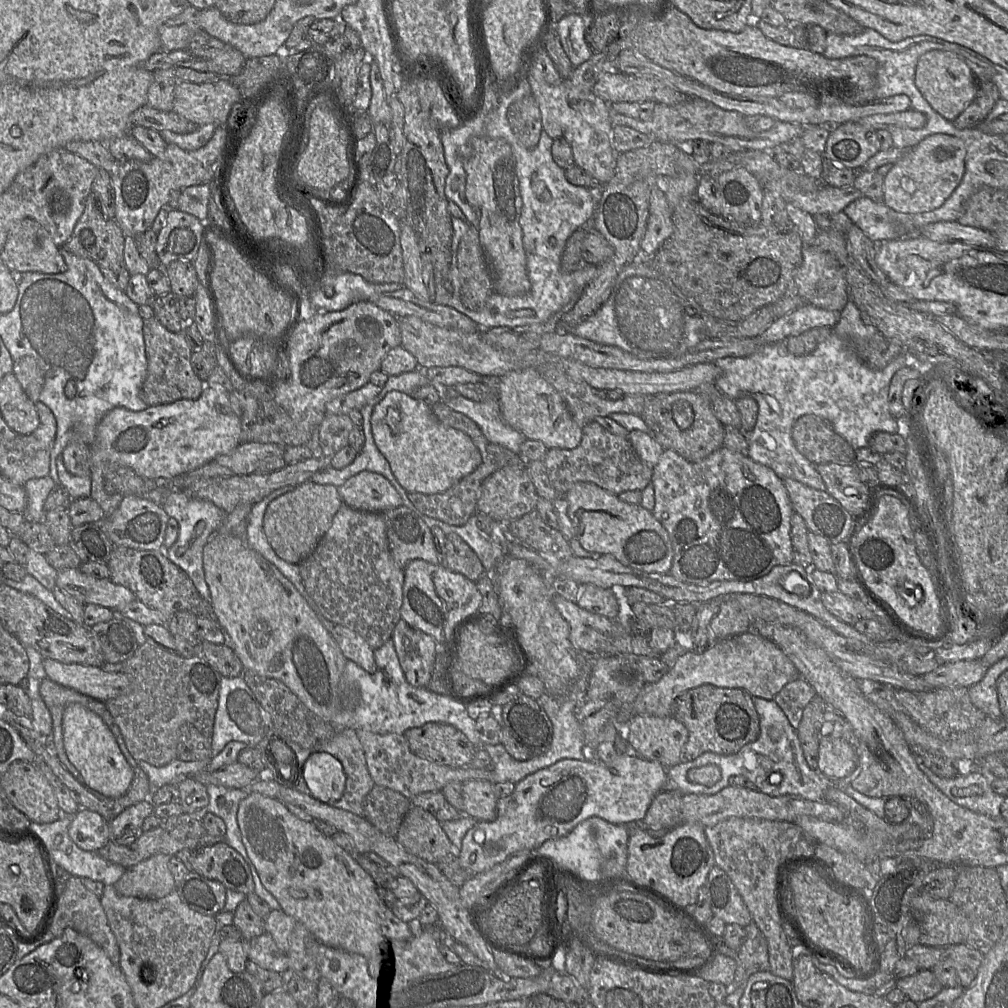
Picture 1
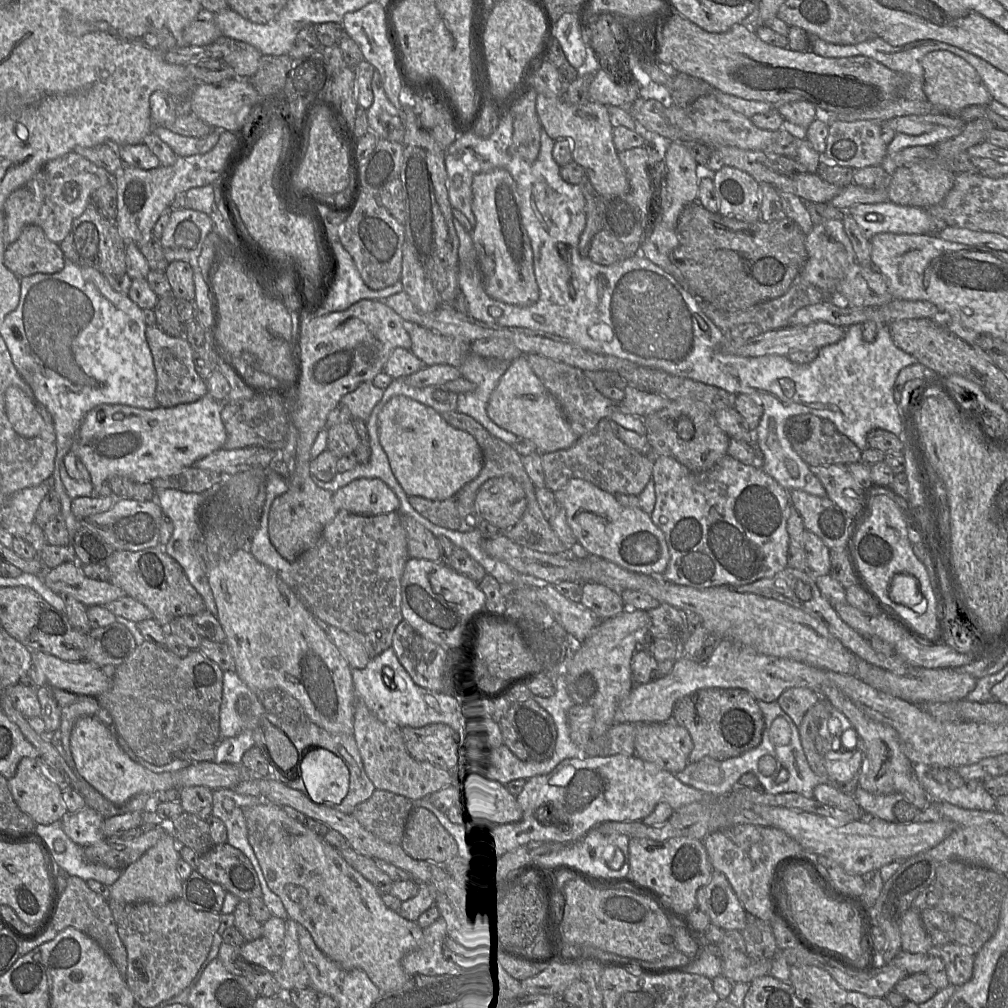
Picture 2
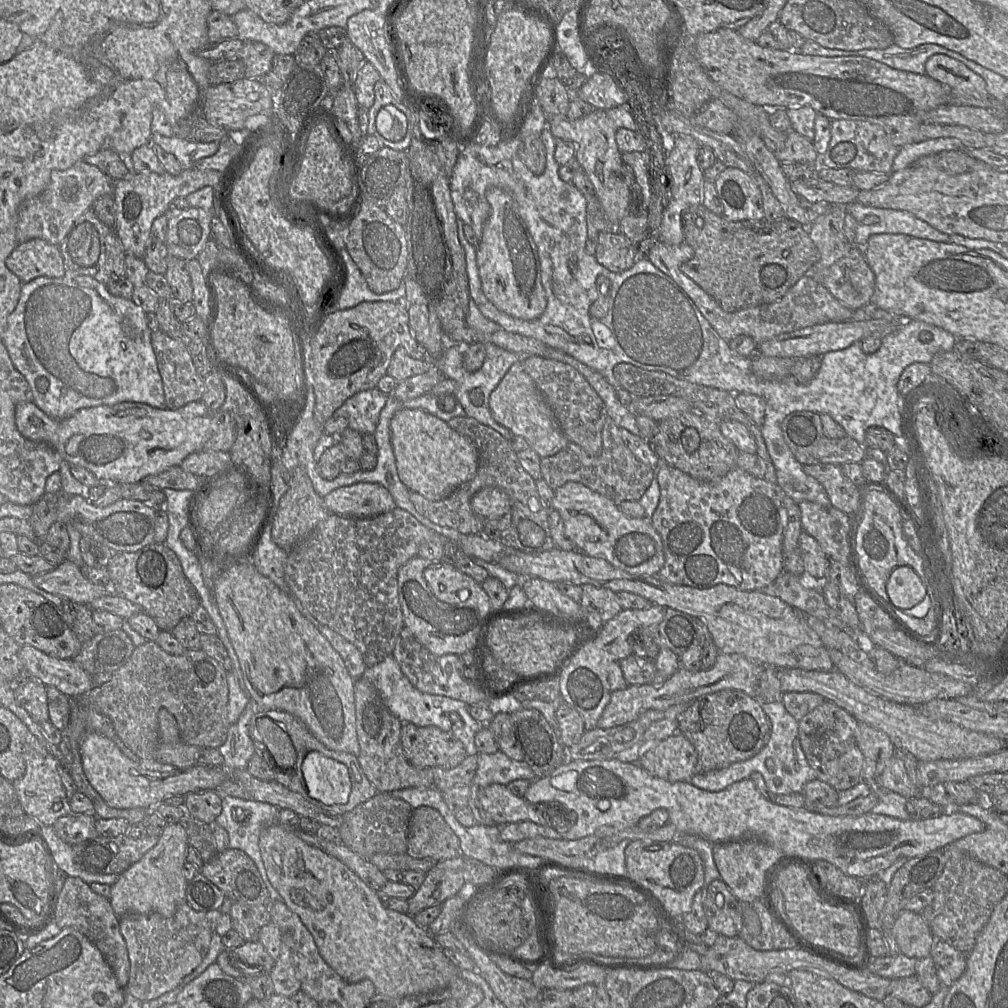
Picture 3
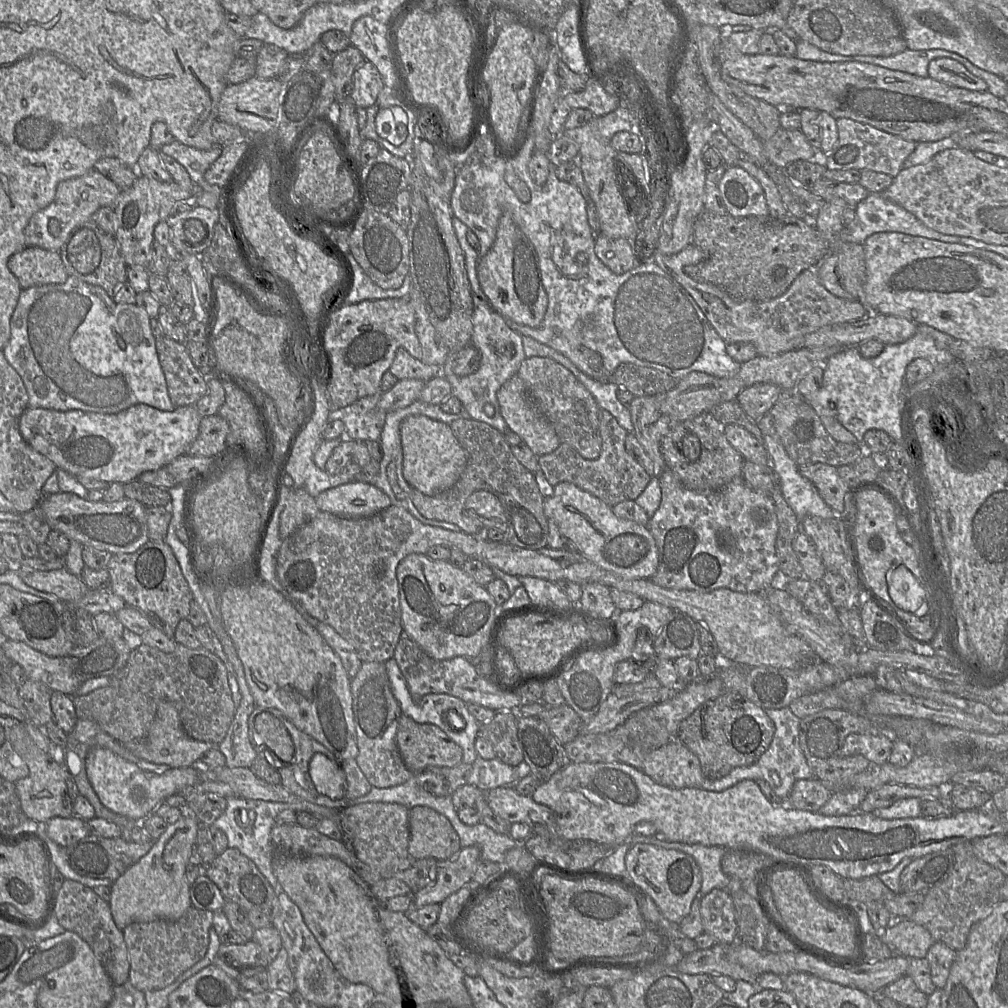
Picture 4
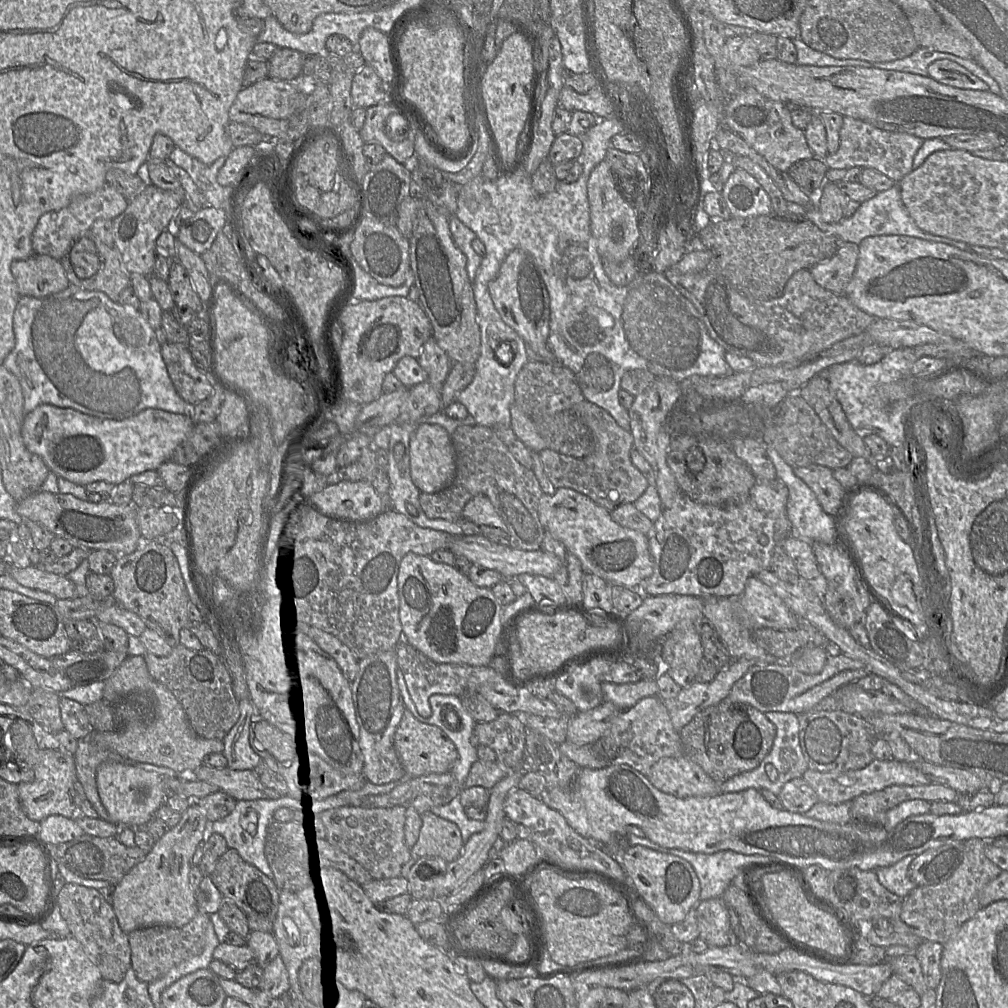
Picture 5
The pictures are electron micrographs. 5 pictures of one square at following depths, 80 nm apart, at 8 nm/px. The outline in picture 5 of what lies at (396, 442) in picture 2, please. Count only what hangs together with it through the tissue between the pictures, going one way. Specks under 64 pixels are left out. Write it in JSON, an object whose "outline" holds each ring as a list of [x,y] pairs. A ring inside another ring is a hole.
{"outline":[[[419,424],[410,440],[410,475],[424,493],[437,493],[449,487],[456,476],[456,454],[452,436],[438,424]]]}

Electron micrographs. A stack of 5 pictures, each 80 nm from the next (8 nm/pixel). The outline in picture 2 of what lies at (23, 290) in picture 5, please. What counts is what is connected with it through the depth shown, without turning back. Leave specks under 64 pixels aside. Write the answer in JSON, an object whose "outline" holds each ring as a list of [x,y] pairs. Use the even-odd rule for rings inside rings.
{"outline":[[[27,225],[20,236],[6,247],[4,265],[20,278],[36,273],[53,274],[63,269],[65,256],[59,244],[48,239],[43,229],[37,225]]]}

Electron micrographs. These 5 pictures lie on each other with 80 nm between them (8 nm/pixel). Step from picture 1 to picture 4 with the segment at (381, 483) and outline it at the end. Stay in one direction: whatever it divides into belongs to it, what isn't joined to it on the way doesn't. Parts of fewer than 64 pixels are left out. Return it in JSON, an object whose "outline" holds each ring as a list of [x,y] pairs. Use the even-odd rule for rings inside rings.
{"outline":[[[350,482],[330,488],[315,501],[320,511],[351,520],[371,517],[392,505],[387,494],[367,482]]]}

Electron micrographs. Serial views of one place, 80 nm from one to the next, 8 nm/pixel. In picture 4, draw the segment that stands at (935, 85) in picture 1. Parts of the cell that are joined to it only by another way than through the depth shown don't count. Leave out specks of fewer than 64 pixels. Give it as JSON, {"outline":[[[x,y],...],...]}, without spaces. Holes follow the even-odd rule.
{"outline":[[[935,58],[928,65],[928,76],[939,82],[964,88],[970,91],[983,92],[987,83],[971,74],[961,63],[951,58]]]}

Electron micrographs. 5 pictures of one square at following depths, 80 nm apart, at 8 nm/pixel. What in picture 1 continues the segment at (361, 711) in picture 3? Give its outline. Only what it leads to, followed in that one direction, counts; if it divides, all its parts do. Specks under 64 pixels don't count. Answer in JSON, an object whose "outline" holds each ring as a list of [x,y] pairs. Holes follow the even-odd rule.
{"outline":[[[365,729],[356,730],[362,745],[366,766],[375,785],[399,792],[409,800],[426,792],[438,792],[450,782],[489,780],[491,771],[473,768],[470,765],[452,768],[420,758],[410,750],[404,734],[378,734]]]}

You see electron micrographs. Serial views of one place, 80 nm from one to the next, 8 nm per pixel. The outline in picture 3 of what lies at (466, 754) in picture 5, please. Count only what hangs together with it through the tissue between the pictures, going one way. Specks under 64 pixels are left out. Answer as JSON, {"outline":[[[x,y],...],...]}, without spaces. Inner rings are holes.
{"outline":[[[392,654],[381,662],[368,666],[362,677],[374,684],[383,703],[401,722],[410,722],[419,727],[436,726],[459,739],[465,747],[467,756],[478,753],[474,738],[483,725],[471,716],[469,705],[447,696],[421,692],[402,672]]]}

